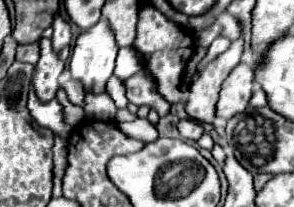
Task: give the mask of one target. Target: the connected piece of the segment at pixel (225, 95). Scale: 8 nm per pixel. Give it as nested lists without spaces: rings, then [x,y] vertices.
[[[239,63],[223,81],[217,103],[217,117],[231,119],[233,115],[243,113],[251,99],[251,87],[253,87],[253,67]]]

